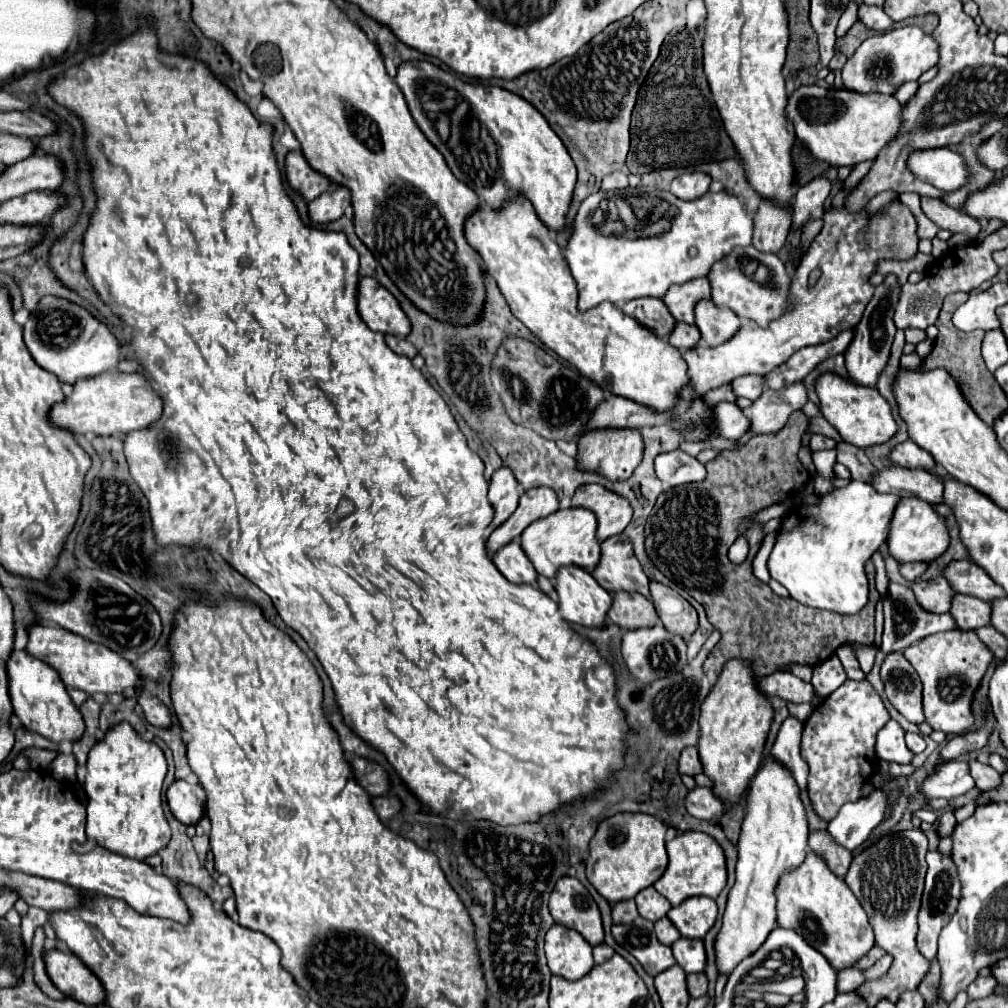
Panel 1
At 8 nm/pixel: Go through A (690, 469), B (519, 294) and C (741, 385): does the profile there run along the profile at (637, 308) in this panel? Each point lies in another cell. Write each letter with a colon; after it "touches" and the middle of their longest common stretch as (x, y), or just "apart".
A: apart
B: touches (642, 324)
C: apart

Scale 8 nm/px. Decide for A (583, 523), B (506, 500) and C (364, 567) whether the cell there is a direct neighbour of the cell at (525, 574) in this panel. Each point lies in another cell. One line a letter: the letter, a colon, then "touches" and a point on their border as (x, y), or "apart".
A: touches (527, 556)
B: apart
C: touches (507, 578)

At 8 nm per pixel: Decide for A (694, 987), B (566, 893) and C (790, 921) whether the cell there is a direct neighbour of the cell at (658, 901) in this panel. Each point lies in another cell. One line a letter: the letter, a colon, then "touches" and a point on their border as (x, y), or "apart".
A: apart
B: apart
C: apart

